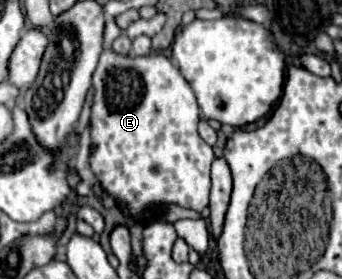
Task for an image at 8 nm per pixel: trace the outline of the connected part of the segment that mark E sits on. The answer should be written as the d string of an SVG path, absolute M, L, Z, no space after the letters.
M106 48L102 50L100 62L96 66L92 88L90 170L94 172L96 182L102 186L102 190L108 192L116 202L120 202L138 222L152 222L170 204L202 212L208 206L210 166L216 156L212 146L208 146L198 136L198 102L172 60L158 52L146 56L128 56Z

